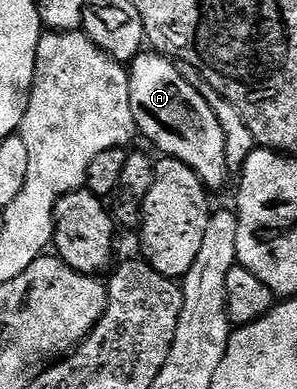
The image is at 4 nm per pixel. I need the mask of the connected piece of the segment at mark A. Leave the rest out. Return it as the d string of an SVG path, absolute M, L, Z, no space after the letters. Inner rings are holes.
M141 53L136 57L136 59L131 60L129 64L129 74L131 76L131 84L129 85L129 97L131 98L131 104L133 105L133 117L135 118L135 130L140 136L144 135L157 150L163 151L162 153L166 158L176 159L181 161L185 165L189 165L189 169L193 169L193 173L197 173L197 177L203 186L208 189L214 189L214 187L219 187L227 179L227 174L229 174L229 168L227 166L227 154L225 153L225 133L221 129L221 125L217 121L217 117L213 113L213 109L209 104L207 104L207 98L201 94L198 89L191 84L188 79L181 77L178 66L166 54L163 53Z

